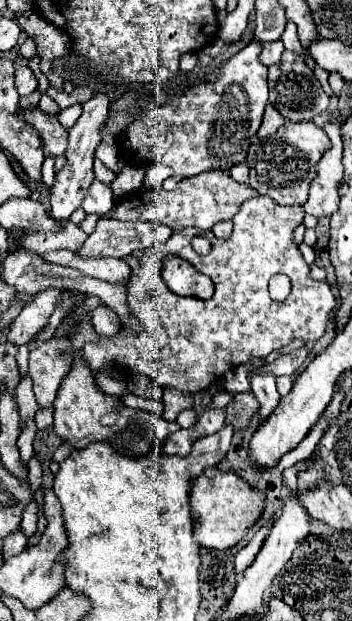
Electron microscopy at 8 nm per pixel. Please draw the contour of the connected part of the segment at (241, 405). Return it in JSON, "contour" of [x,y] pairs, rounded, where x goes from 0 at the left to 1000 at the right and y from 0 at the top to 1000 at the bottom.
{"contour":[[[690,631],[690,634],[668,634],[662,647],[645,651],[645,680],[656,680],[673,692],[696,689],[713,676],[719,667],[730,667],[730,644],[713,631]]]}

